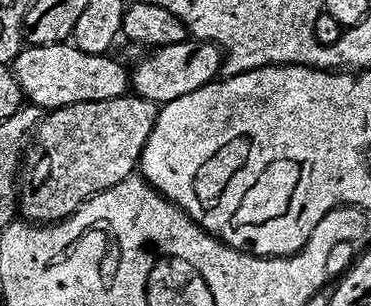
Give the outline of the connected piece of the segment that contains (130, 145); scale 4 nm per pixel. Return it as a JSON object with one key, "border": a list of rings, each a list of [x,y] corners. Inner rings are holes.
{"border":[[[138,96],[78,102],[44,113],[17,171],[18,213],[32,224],[59,224],[86,198],[132,177],[158,114],[156,103]]]}

